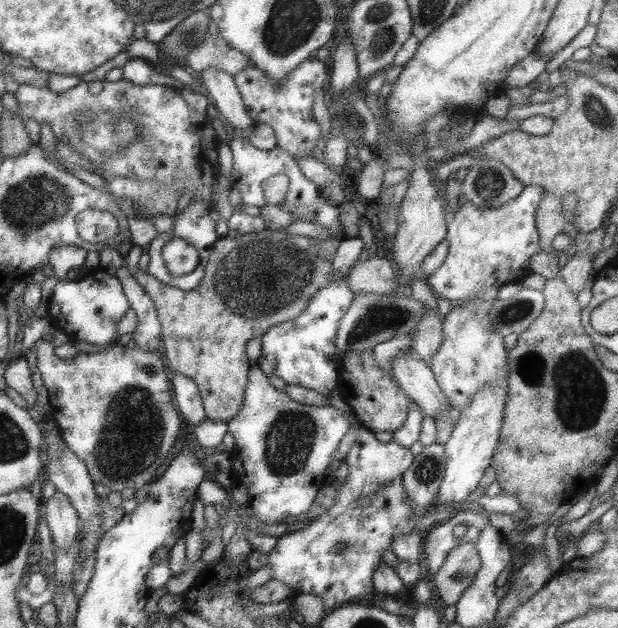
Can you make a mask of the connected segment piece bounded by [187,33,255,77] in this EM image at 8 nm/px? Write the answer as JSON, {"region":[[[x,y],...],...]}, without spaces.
{"region":[[[210,33],[189,52],[187,62],[189,70],[195,76],[204,73],[204,70],[215,68],[236,77],[238,73],[254,65],[254,62],[239,50],[232,48],[219,34]]]}

